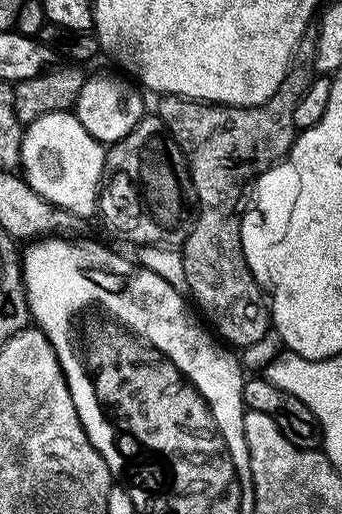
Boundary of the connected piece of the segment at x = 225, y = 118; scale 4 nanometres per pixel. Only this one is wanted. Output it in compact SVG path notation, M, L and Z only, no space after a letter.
M298 57L291 62L276 93L255 107L223 107L217 103L182 99L178 95L163 95L157 100L156 114L185 153L190 180L198 198L194 224L180 248L186 291L194 294L199 309L206 314L205 322L213 328L217 338L234 349L254 345L272 330L264 288L250 272L244 257L238 198L249 179L250 182L257 180L259 175L289 155L296 138L292 121L296 101L300 101L315 78L313 58Z

